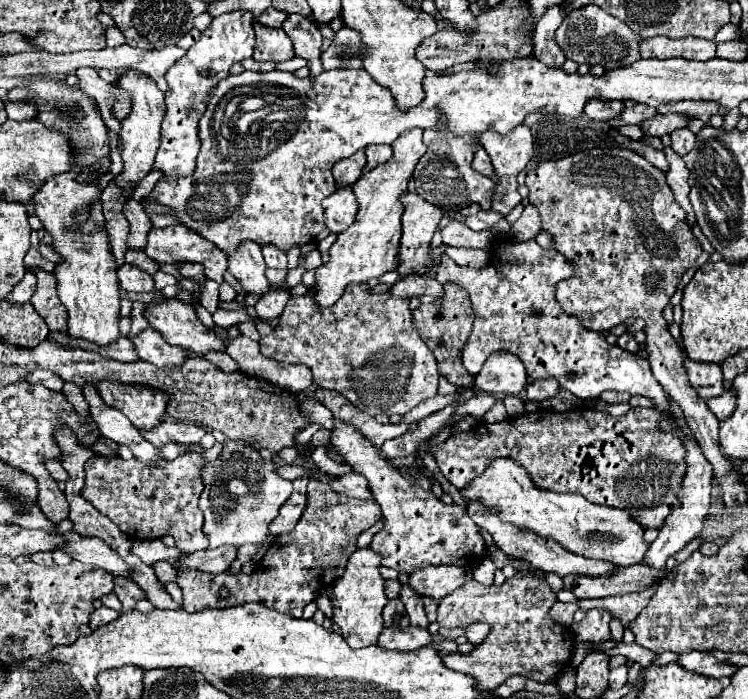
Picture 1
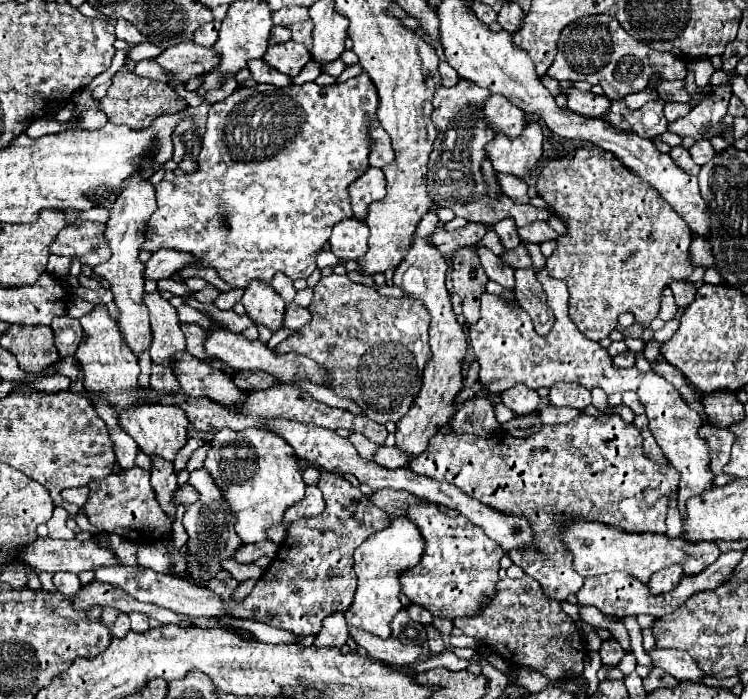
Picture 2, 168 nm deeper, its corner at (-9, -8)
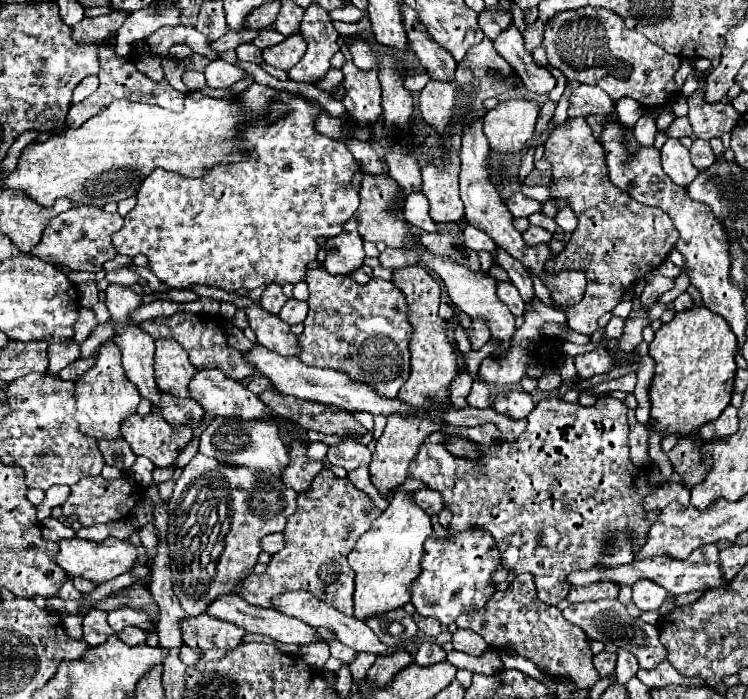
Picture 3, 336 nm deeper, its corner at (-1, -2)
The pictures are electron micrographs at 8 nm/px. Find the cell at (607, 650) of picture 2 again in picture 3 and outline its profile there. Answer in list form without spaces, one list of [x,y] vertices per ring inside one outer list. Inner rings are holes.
[[[601,652],[593,658],[593,664],[599,672],[599,678],[607,678],[615,672],[615,662],[617,662],[617,654],[613,652]]]

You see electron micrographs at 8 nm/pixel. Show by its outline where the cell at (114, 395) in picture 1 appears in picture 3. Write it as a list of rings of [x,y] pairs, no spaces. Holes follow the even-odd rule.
[[[149,414],[147,418],[129,416],[121,424],[123,438],[137,456],[149,458],[157,468],[173,466],[179,452],[191,442],[191,428],[175,430],[163,420],[161,414]]]

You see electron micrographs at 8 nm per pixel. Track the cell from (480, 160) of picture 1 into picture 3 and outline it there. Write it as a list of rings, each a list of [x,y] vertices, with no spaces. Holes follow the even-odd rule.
[[[519,192],[519,194],[515,194],[515,196],[509,198],[507,208],[509,208],[509,212],[511,212],[515,218],[521,218],[521,216],[527,218],[527,216],[531,216],[531,214],[535,214],[535,212],[541,212],[541,210],[543,210],[543,204],[537,202],[537,200],[531,200],[531,198],[527,198],[527,196],[523,196],[523,194]]]

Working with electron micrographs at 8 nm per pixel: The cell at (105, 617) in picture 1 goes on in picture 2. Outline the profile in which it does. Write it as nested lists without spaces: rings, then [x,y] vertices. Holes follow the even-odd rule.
[[[119,614],[119,618],[117,618],[115,624],[111,626],[111,636],[115,636],[115,638],[125,638],[127,632],[129,632],[129,618],[127,618],[127,614]]]

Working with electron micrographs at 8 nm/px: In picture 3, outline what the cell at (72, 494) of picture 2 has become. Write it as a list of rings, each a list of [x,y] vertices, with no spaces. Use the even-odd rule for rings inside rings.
[[[53,486],[45,492],[45,500],[37,506],[37,518],[43,520],[43,518],[49,518],[51,510],[59,504],[63,504],[69,496],[69,486]]]

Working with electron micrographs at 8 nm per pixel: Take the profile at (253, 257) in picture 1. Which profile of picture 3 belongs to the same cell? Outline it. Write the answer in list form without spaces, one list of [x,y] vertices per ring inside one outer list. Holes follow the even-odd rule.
[[[259,304],[245,308],[251,330],[257,334],[257,344],[265,346],[281,356],[299,356],[299,338],[291,332],[291,326],[285,324],[279,316],[265,312]]]

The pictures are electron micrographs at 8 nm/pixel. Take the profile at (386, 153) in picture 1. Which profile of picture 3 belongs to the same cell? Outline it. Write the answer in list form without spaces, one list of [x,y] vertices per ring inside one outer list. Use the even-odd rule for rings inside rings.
[[[351,60],[345,62],[345,66],[341,68],[343,74],[345,74],[345,80],[343,80],[343,88],[345,88],[345,96],[343,96],[343,106],[347,108],[347,112],[359,120],[359,122],[375,122],[381,114],[381,86],[379,86],[379,80],[377,80],[377,68],[373,70],[359,70]]]

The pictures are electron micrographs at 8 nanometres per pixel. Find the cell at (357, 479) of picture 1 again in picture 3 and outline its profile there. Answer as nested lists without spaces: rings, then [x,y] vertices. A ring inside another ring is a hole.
[[[423,488],[423,490],[413,492],[413,500],[415,500],[429,516],[439,514],[439,512],[445,508],[441,494],[435,492],[435,490],[429,490],[429,488]]]

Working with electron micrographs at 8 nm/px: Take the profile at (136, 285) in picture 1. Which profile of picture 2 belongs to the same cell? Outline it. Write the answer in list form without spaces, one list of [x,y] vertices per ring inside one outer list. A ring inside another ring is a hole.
[[[145,292],[143,304],[149,310],[153,342],[149,348],[151,360],[169,366],[171,356],[177,350],[185,350],[185,336],[181,334],[181,322],[177,316],[177,308],[171,306],[169,300],[161,296],[161,292]]]

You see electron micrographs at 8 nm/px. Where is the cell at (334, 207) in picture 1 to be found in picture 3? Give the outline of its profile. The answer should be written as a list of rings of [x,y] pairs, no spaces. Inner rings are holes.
[[[341,232],[339,236],[329,238],[325,250],[327,250],[327,258],[323,266],[329,274],[349,276],[351,272],[363,266],[365,260],[363,240],[357,232]]]

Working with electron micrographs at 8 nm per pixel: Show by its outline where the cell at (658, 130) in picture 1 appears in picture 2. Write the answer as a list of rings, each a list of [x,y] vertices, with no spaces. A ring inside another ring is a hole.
[[[717,86],[715,94],[711,98],[701,100],[687,116],[669,122],[667,130],[681,138],[691,136],[693,140],[701,140],[707,130],[721,124],[721,118],[727,114],[729,98],[731,98],[731,88]]]

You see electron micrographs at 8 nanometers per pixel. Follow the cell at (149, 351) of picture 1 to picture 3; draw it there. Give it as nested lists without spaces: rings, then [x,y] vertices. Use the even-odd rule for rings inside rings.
[[[199,370],[189,384],[189,392],[207,414],[237,414],[243,420],[255,420],[267,410],[267,406],[251,390],[237,380],[229,380],[219,370]]]

